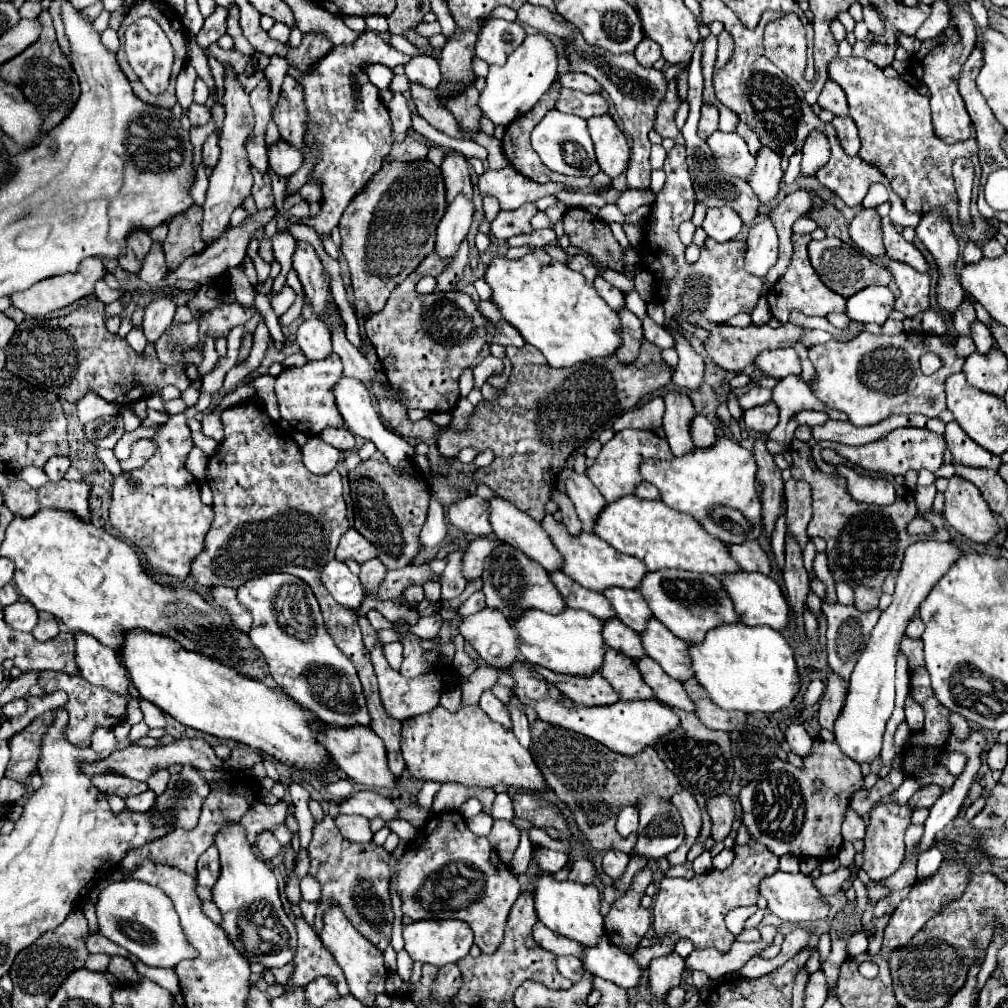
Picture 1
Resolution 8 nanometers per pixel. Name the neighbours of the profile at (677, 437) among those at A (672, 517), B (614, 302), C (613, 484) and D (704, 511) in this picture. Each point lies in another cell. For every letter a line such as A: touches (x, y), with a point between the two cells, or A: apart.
A: apart
B: apart
C: touches (669, 446)
D: touches (684, 452)

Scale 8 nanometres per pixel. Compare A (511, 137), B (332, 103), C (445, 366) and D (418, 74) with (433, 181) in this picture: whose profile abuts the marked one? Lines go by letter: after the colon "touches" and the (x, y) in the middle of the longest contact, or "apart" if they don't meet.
A: apart
B: touches (357, 192)
C: touches (397, 285)
D: apart

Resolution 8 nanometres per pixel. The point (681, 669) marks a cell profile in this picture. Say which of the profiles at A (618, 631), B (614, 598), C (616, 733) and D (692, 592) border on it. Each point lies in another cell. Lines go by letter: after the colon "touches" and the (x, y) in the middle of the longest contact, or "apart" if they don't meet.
A: touches (641, 644)
B: touches (645, 624)
C: apart
D: touches (669, 629)

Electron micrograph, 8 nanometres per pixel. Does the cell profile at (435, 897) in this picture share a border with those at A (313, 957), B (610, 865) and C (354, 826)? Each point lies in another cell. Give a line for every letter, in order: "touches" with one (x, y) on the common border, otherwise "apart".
A: apart
B: apart
C: apart

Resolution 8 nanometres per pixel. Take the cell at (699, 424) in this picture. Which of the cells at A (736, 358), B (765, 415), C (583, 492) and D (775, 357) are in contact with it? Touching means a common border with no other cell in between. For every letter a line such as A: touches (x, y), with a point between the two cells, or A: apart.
A: apart
B: apart
C: apart
D: apart

